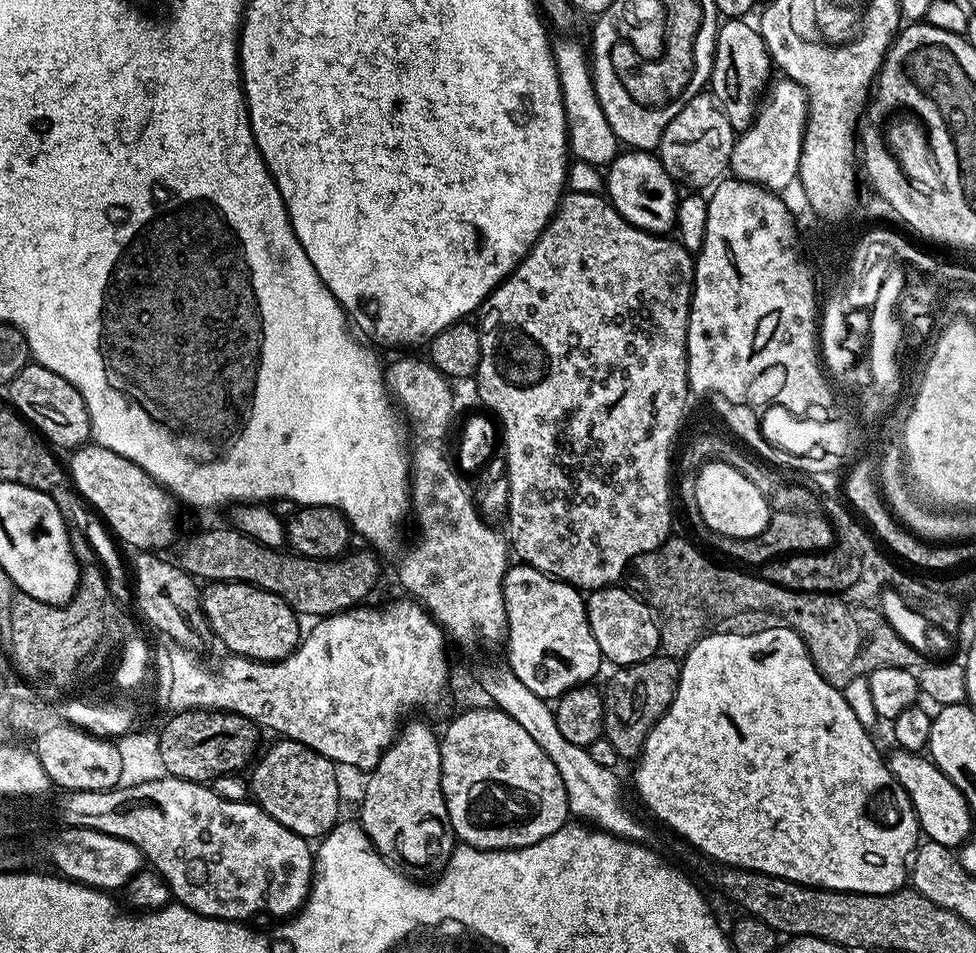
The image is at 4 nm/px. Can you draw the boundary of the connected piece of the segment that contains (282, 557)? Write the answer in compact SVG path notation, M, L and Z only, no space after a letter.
M212 528L200 532L188 539L183 546L178 563L184 571L195 579L204 579L211 583L242 583L254 585L256 588L270 590L278 594L287 602L298 616L312 616L323 618L332 616L336 612L347 611L360 603L376 586L380 576L380 564L375 553L351 551L333 560L306 559L296 553L273 549L254 542L243 532L228 528Z

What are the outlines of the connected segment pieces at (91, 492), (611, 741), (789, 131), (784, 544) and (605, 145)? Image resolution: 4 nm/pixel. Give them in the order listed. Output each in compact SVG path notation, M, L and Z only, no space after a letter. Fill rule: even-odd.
M95 442L75 449L71 456L66 468L75 491L100 511L99 519L117 541L125 540L132 550L164 550L160 548L168 548L175 542L178 501L146 470Z
M657 654L649 660L643 660L637 664L626 664L615 669L612 676L612 684L603 685L604 698L604 735L603 739L620 756L639 757L640 749L644 746L644 739L648 737L648 731L652 728L654 718L659 718L670 706L674 686L680 681L680 664L671 656Z
M787 78L773 79L758 105L755 120L745 132L737 135L732 146L731 175L737 180L761 184L777 194L783 193L783 188L795 185L800 174L808 106L808 95L802 85Z
M772 512L769 524L756 537L727 537L726 534L704 532L703 543L707 547L717 548L722 555L729 556L732 559L729 561L739 562L744 566L752 566L748 564L763 566L789 554L823 553L834 543L834 527L831 519L824 514L815 516L793 512Z
M562 36L553 41L553 56L563 90L564 112L567 114L568 143L571 155L592 165L605 167L613 162L620 152L620 143L606 121L605 112L594 90L591 65L581 44Z

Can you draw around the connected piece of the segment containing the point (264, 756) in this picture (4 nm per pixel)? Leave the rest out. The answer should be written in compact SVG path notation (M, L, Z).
M280 738L277 741L277 744L269 746L268 752L261 751L251 765L251 795L255 803L270 814L270 818L282 822L282 826L294 830L294 834L305 838L323 838L341 819L337 765L297 740Z

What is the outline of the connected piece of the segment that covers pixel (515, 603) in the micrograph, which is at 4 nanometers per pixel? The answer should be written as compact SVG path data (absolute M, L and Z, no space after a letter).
M516 562L504 575L504 605L508 623L506 664L526 690L534 690L534 694L552 702L563 692L595 681L602 657L590 630L581 589L539 572L534 566Z

